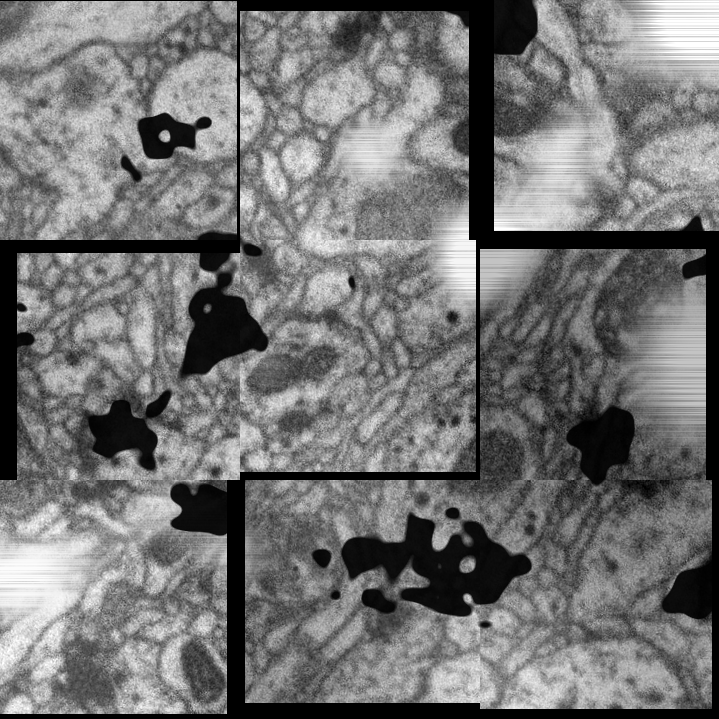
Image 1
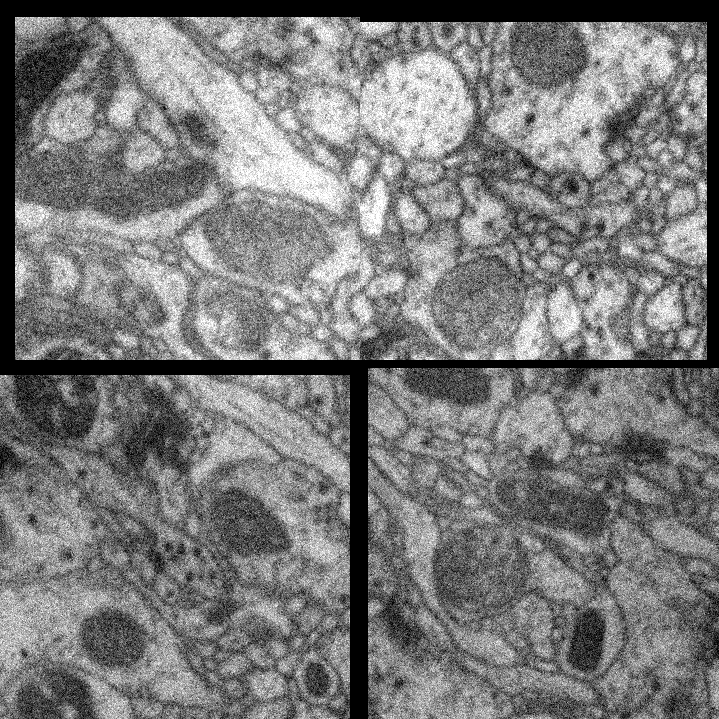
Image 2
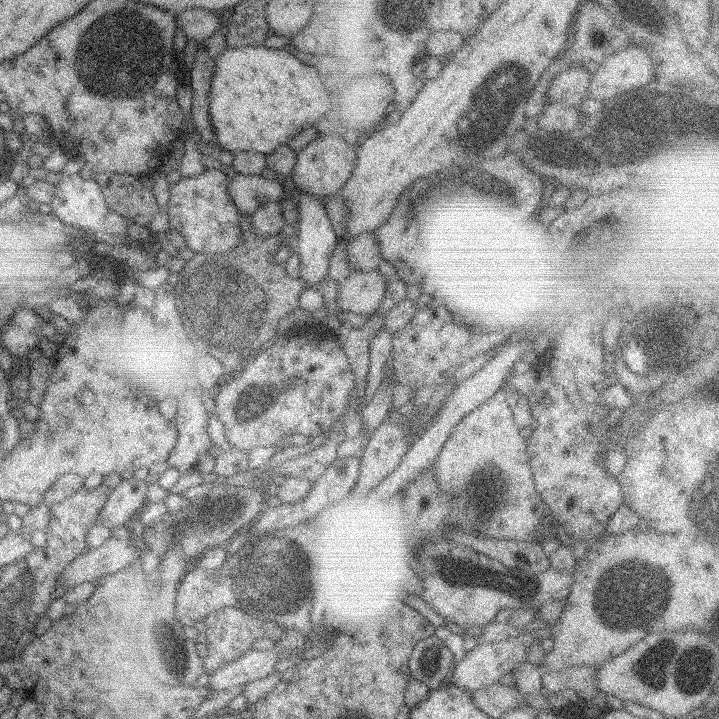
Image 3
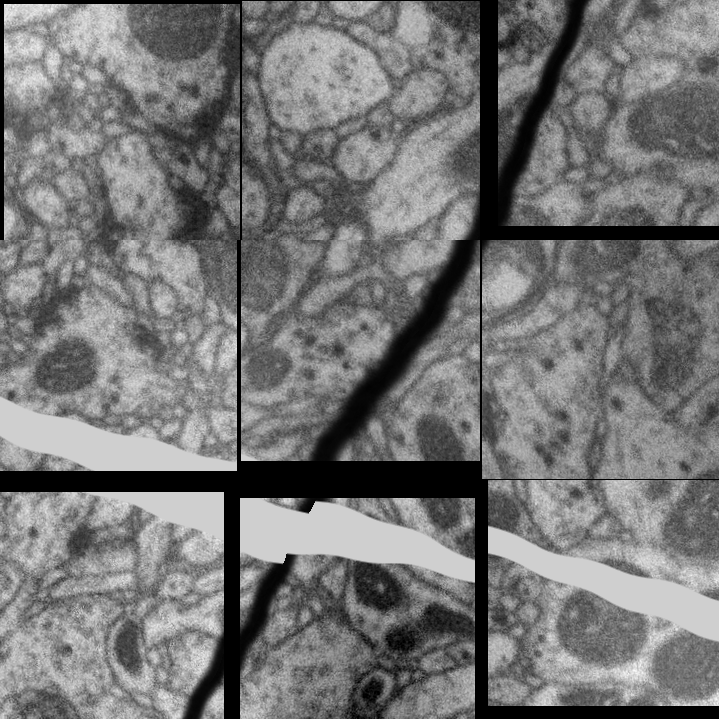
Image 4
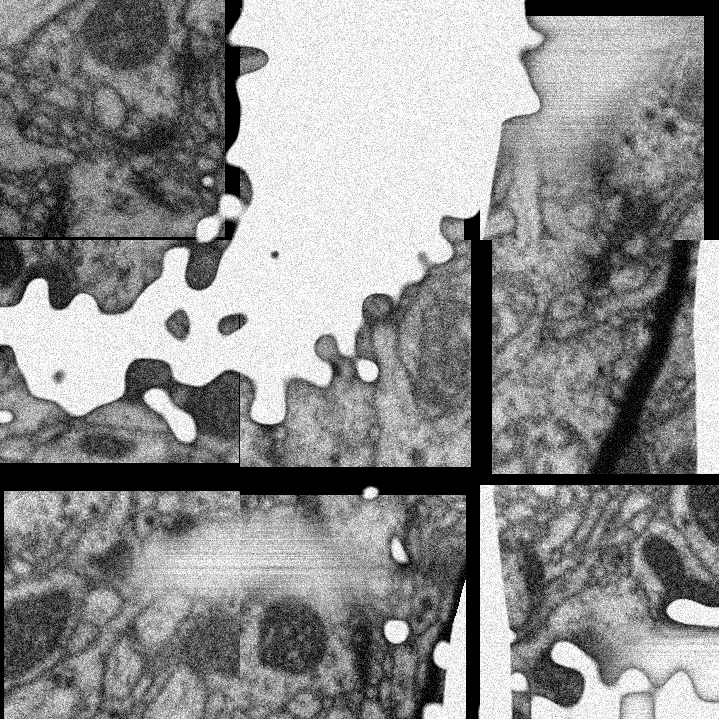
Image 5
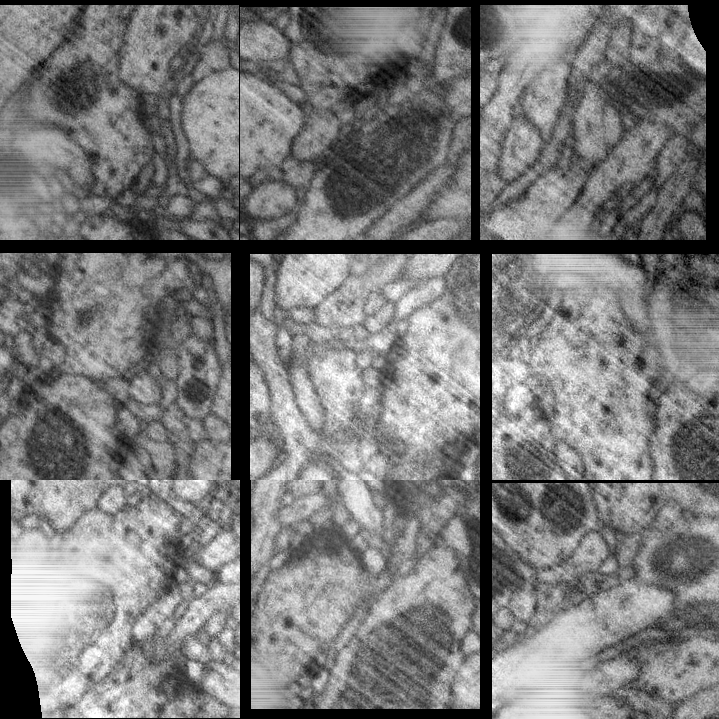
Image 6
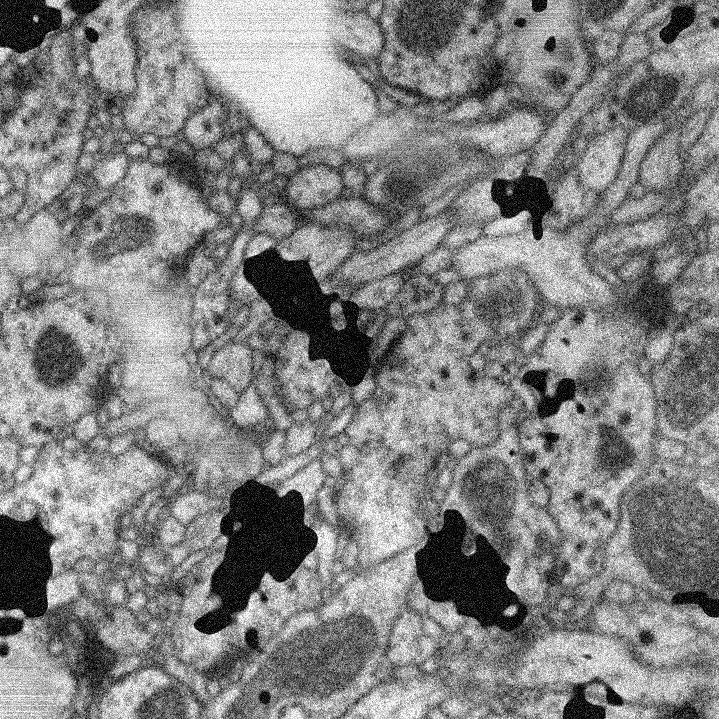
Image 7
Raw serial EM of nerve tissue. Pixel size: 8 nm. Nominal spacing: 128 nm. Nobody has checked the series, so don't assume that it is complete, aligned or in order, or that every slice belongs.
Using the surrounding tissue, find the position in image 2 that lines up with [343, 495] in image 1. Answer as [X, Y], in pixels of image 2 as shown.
[424, 510]

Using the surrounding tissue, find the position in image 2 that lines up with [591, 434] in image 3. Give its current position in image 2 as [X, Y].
[128, 477]

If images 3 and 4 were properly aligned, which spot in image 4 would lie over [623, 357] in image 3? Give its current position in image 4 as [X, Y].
[609, 370]

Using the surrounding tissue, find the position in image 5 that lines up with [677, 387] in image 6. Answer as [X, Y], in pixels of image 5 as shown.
[413, 431]

